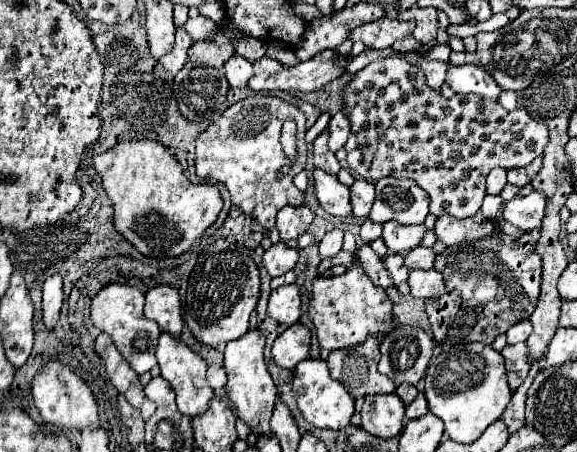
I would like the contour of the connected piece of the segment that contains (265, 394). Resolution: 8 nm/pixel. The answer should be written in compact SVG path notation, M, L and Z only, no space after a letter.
M252 328L240 340L232 340L232 344L228 344L224 350L224 370L228 374L224 390L238 418L242 418L250 432L254 432L256 436L270 434L270 416L276 400L276 386L264 362L264 344L264 336L256 328Z

